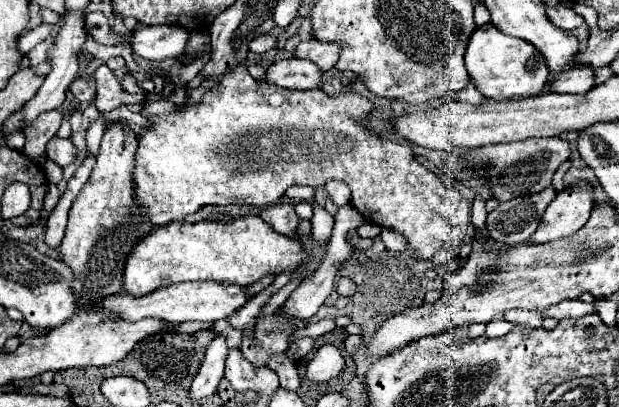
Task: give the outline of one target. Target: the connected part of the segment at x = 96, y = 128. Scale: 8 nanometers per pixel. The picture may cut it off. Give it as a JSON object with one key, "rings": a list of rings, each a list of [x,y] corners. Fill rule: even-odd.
{"rings":[[[101,118],[97,119],[89,126],[86,134],[86,143],[88,147],[88,153],[93,156],[97,156],[102,136],[104,134],[104,123]]]}

